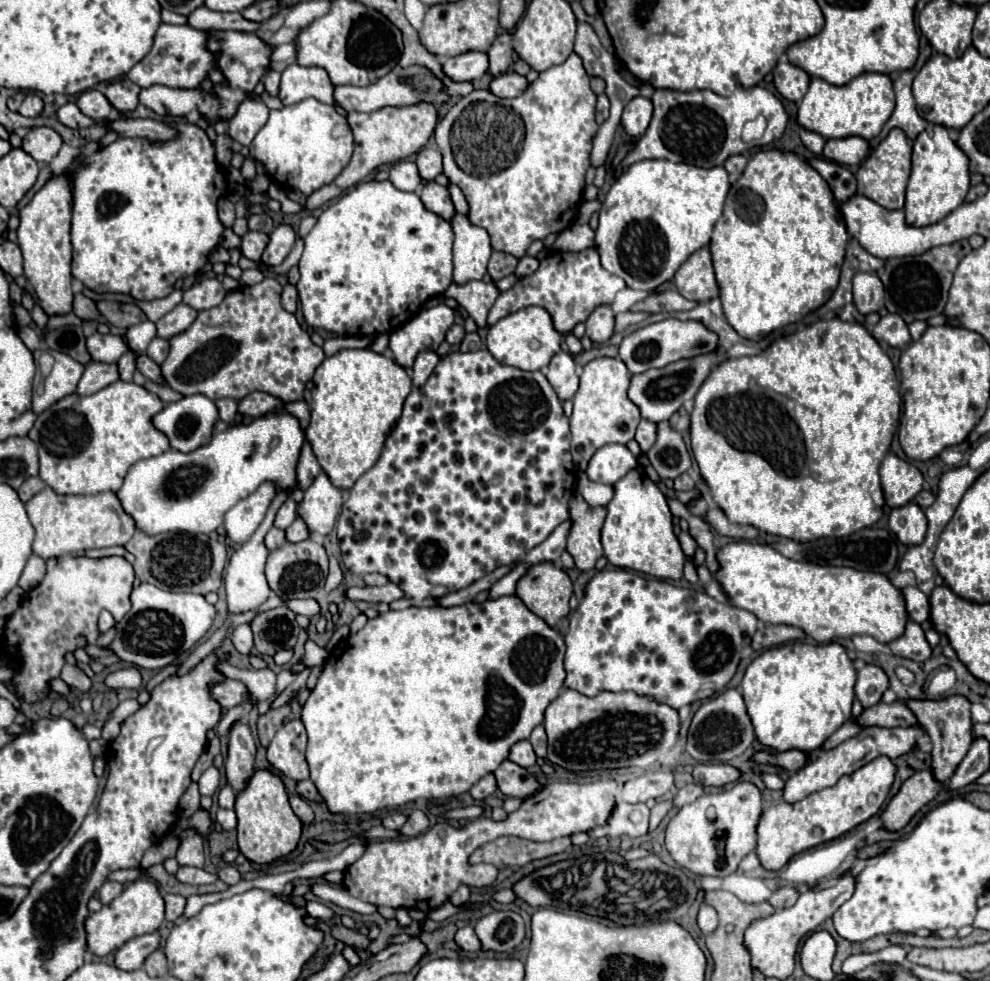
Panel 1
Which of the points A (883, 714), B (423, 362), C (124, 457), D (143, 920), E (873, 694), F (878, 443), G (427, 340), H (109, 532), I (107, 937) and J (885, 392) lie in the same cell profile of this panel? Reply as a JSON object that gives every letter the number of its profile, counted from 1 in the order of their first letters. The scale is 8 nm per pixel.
{"A":1,"B":2,"C":3,"D":4,"E":5,"F":6,"G":7,"H":8,"I":4,"J":6}

